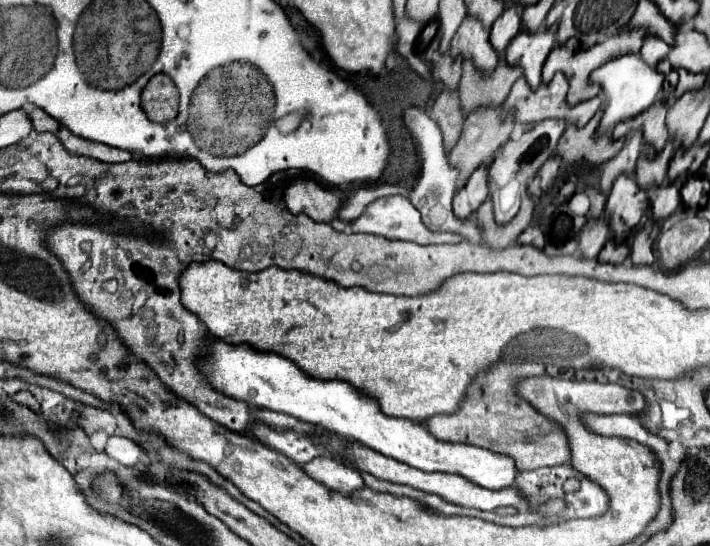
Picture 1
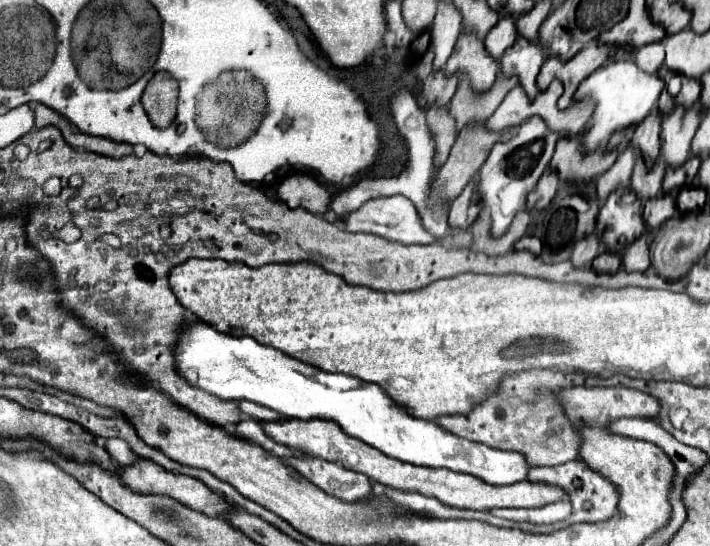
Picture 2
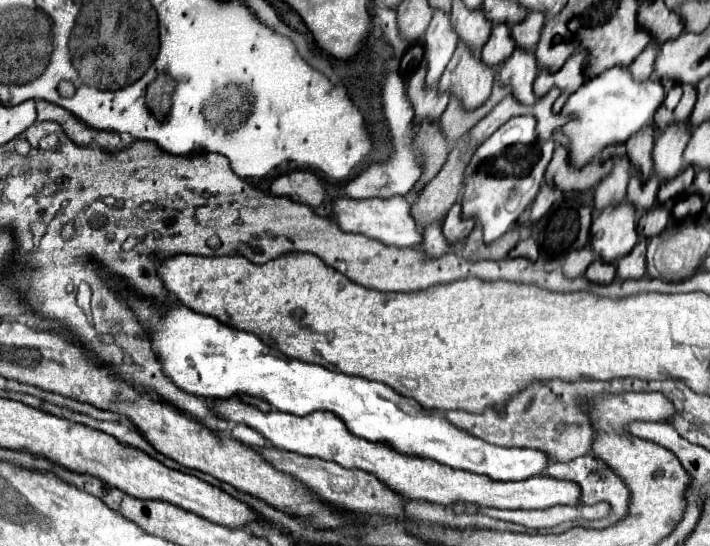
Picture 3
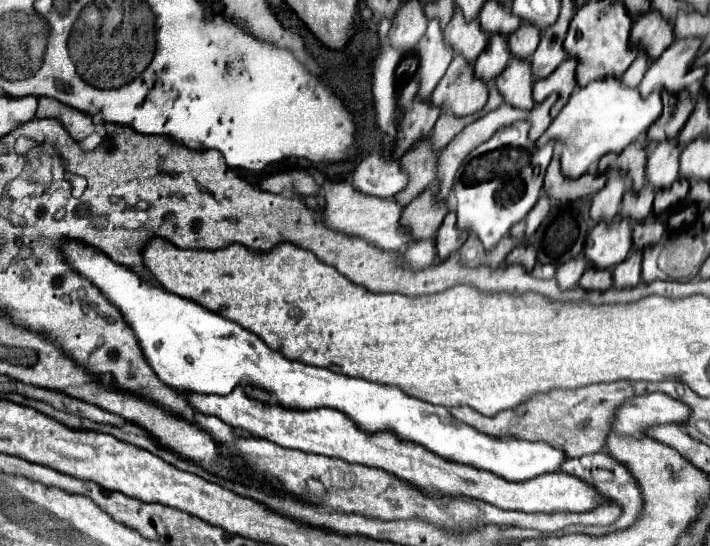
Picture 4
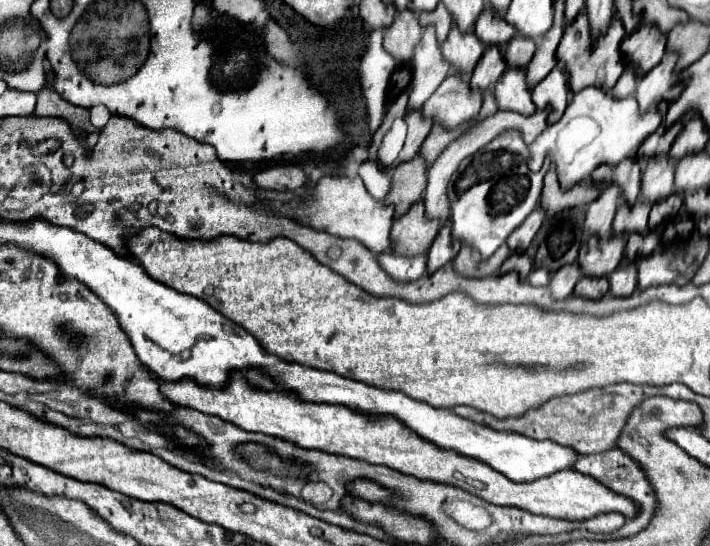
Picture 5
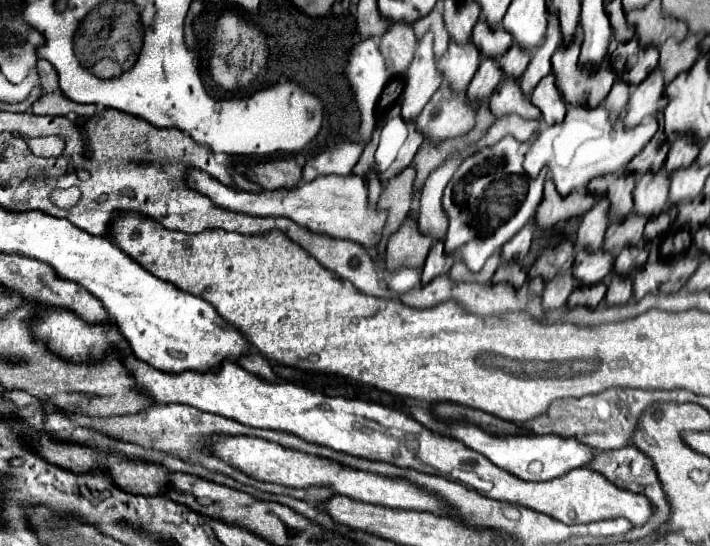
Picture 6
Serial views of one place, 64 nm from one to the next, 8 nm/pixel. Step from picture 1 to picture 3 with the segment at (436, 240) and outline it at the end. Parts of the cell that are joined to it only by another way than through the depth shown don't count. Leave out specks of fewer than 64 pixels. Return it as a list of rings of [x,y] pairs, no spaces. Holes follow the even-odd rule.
[[[392,196],[392,198],[366,198],[366,200],[350,200],[350,198],[340,198],[340,200],[334,200],[332,202],[332,208],[334,208],[334,222],[344,230],[344,232],[352,232],[352,234],[364,234],[364,236],[370,236],[370,238],[376,238],[384,244],[390,244],[390,246],[400,246],[400,248],[406,248],[406,246],[416,246],[424,240],[424,234],[422,230],[418,228],[416,220],[412,218],[410,210],[412,210],[412,204],[414,200],[412,198],[406,198],[406,196]]]

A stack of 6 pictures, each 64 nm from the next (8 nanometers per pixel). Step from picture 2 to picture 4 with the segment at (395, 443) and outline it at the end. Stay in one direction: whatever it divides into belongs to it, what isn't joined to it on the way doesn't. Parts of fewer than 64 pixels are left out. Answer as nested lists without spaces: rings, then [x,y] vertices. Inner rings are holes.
[[[72,240],[62,244],[66,262],[84,278],[100,288],[100,292],[120,308],[124,320],[136,332],[142,352],[160,380],[180,392],[220,394],[226,396],[238,386],[254,386],[276,396],[282,408],[314,410],[334,408],[354,420],[356,428],[376,434],[392,432],[398,440],[420,444],[428,452],[444,460],[466,464],[478,470],[492,472],[510,482],[522,482],[546,472],[556,472],[566,460],[564,452],[544,444],[526,442],[518,438],[492,438],[476,432],[468,424],[458,422],[442,408],[404,394],[396,386],[384,386],[362,378],[336,374],[328,368],[318,368],[284,358],[280,352],[268,348],[256,334],[244,330],[192,300],[166,292],[164,288],[140,280],[132,270],[114,264],[96,248]]]

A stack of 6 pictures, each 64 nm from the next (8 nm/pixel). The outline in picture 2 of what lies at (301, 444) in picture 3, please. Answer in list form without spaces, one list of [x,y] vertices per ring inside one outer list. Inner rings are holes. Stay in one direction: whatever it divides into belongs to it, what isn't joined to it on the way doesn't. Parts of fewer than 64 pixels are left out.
[[[284,420],[284,422],[262,422],[268,436],[272,436],[276,442],[286,444],[290,448],[304,450],[312,456],[332,460],[342,464],[348,470],[356,470],[366,474],[370,480],[382,482],[386,486],[408,490],[408,492],[420,492],[424,496],[434,496],[444,504],[456,506],[456,508],[472,508],[472,510],[492,510],[492,508],[536,508],[544,506],[556,500],[568,498],[562,488],[548,486],[548,484],[534,484],[534,482],[518,482],[510,486],[490,486],[474,476],[466,476],[460,472],[452,472],[446,468],[420,468],[408,462],[400,462],[396,458],[388,458],[380,450],[364,444],[362,440],[356,440],[352,436],[346,436],[340,428],[336,428],[334,422],[322,422],[322,420]]]

